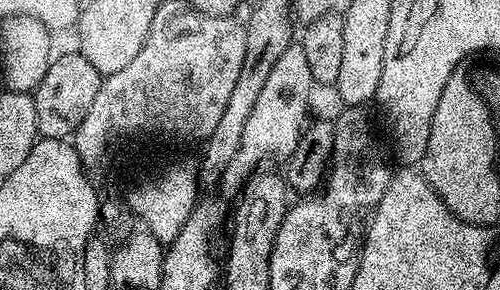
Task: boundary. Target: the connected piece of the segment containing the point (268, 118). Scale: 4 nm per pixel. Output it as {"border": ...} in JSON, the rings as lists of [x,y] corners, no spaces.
{"border":[[[292,43],[280,59],[276,59],[276,67],[272,67],[272,75],[264,83],[256,103],[252,106],[252,115],[248,115],[248,123],[244,123],[244,135],[240,139],[240,147],[236,155],[228,163],[222,173],[220,190],[226,197],[237,198],[242,187],[252,174],[265,165],[269,157],[288,159],[292,151],[296,151],[296,143],[302,137],[302,130],[307,124],[306,108],[310,105],[310,89],[315,88],[312,71],[308,71],[308,59],[304,56],[304,47],[300,43]]]}

